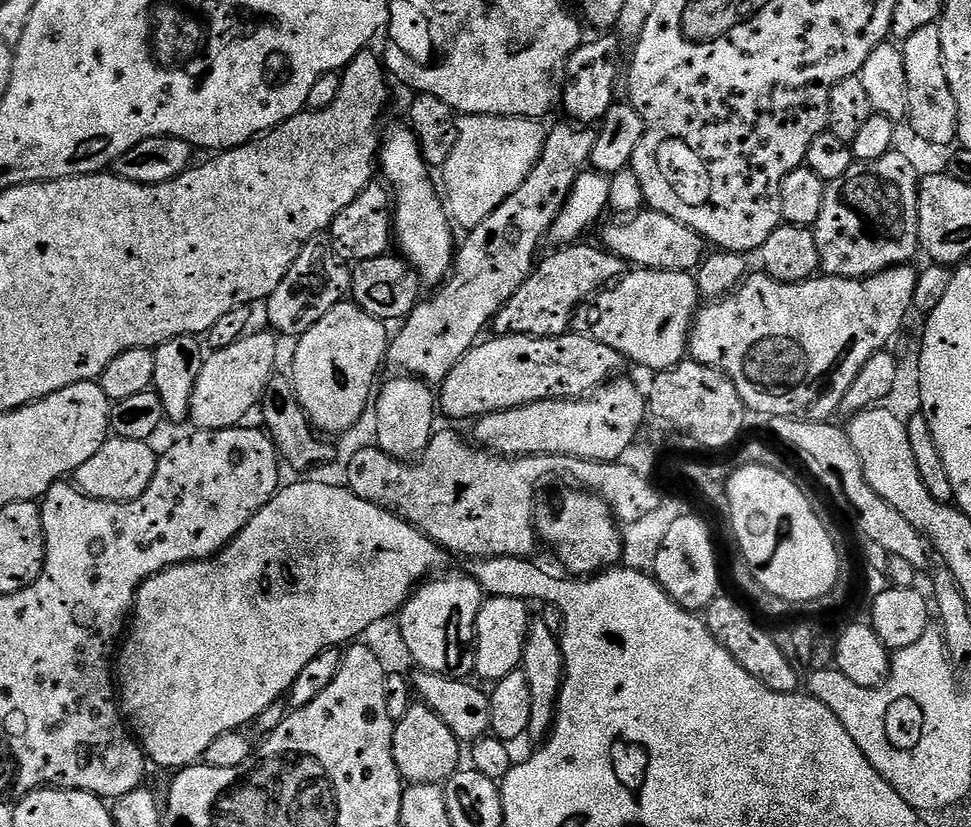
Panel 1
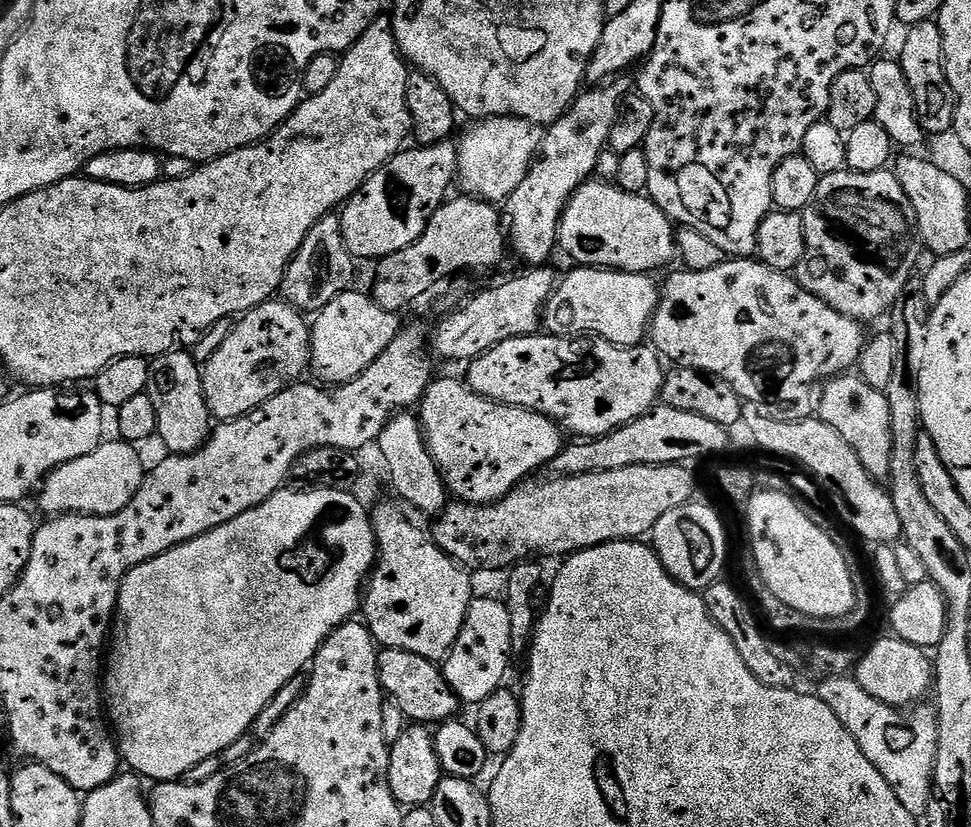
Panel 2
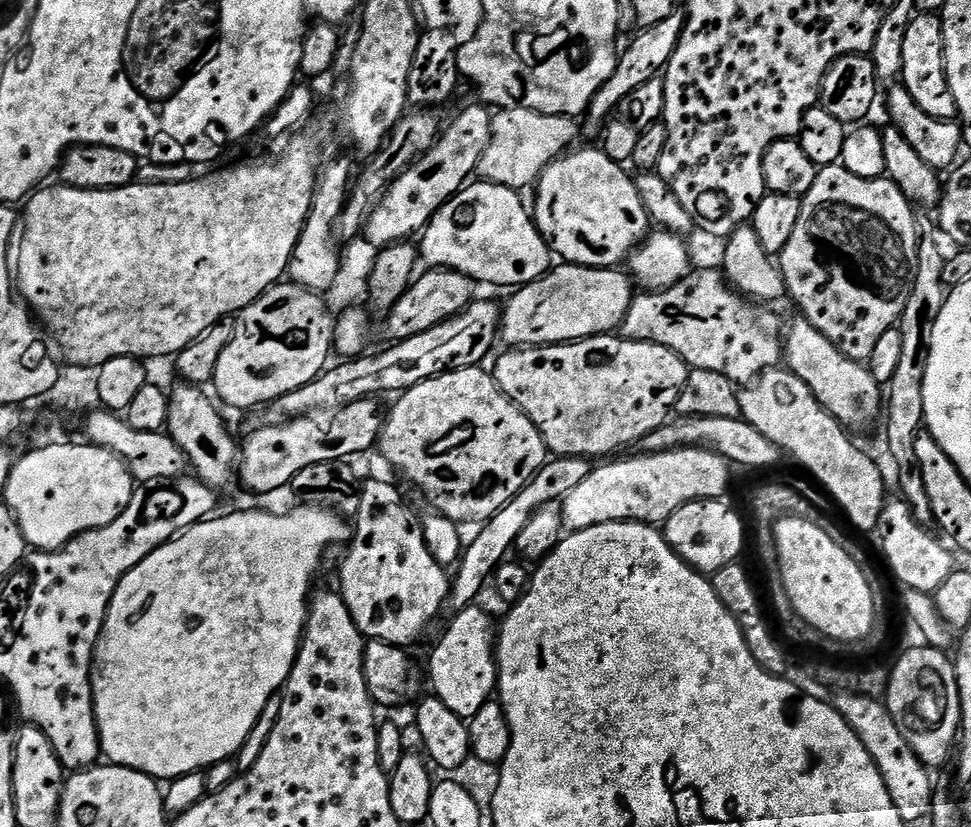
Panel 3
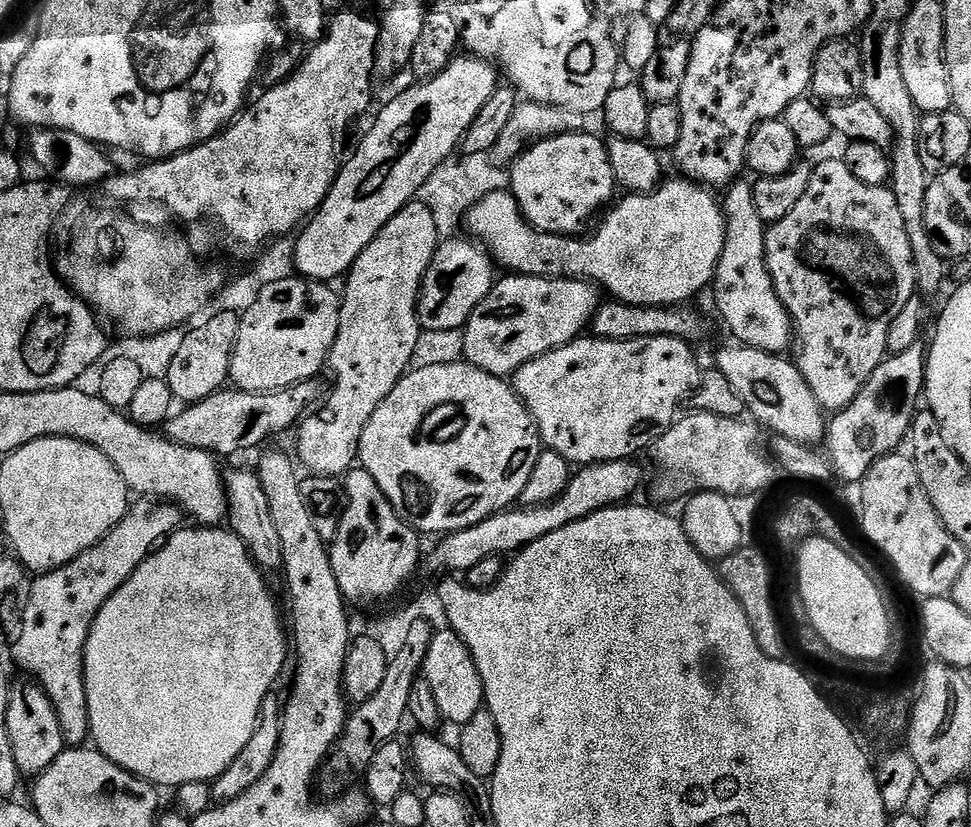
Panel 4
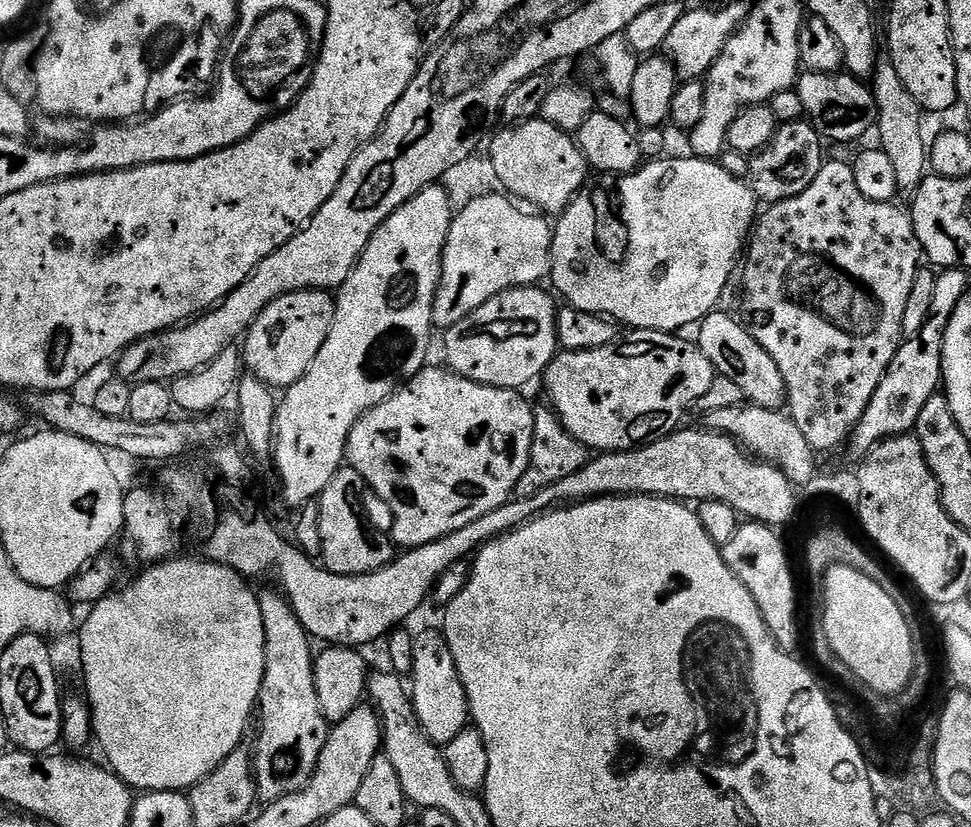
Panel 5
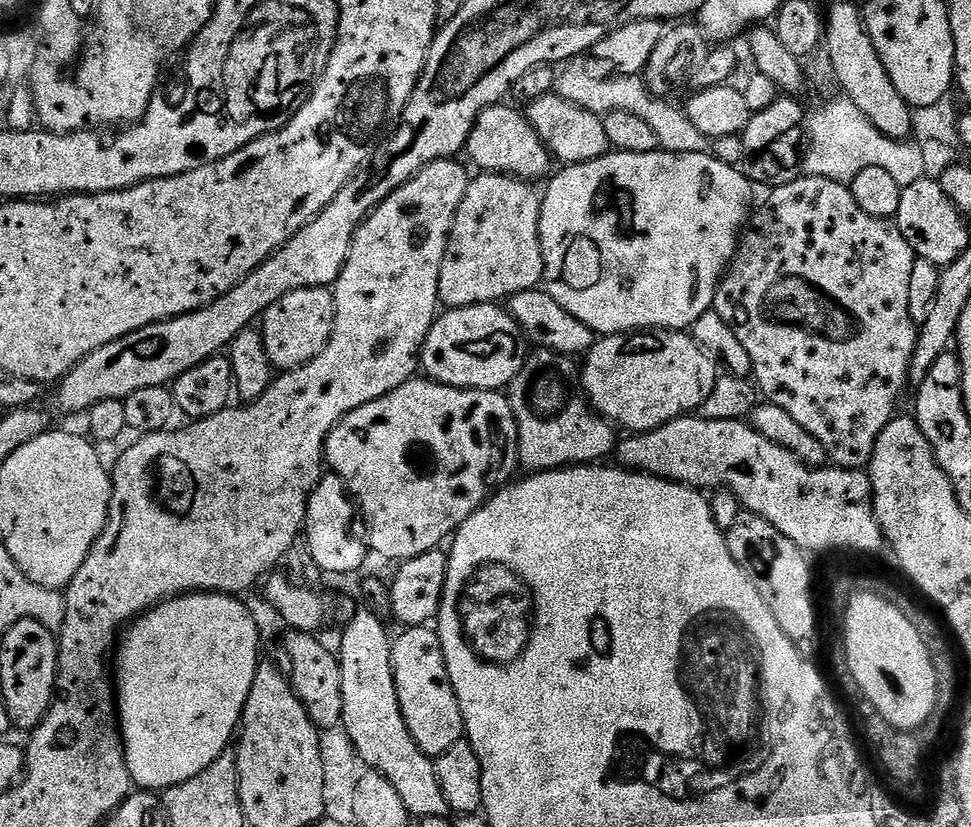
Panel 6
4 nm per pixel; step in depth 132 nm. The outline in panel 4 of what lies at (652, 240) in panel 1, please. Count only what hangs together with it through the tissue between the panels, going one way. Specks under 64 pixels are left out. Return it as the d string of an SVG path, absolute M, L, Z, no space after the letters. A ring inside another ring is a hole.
M587 131L571 132L569 136L551 136L548 140L537 140L512 161L510 191L515 196L520 211L524 213L525 220L537 232L549 236L576 236L593 223L594 217L601 209L613 203L618 185L614 170L610 166L608 149L603 139L600 141L598 137L588 135Z

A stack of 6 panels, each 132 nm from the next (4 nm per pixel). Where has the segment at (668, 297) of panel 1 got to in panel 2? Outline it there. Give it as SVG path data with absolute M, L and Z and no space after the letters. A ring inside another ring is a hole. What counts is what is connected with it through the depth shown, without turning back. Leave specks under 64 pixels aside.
M576 266L568 277L557 283L556 291L542 321L547 335L575 337L577 334L600 336L620 348L634 348L645 343L652 326L652 316L660 305L662 288L642 272L618 272L603 268Z

